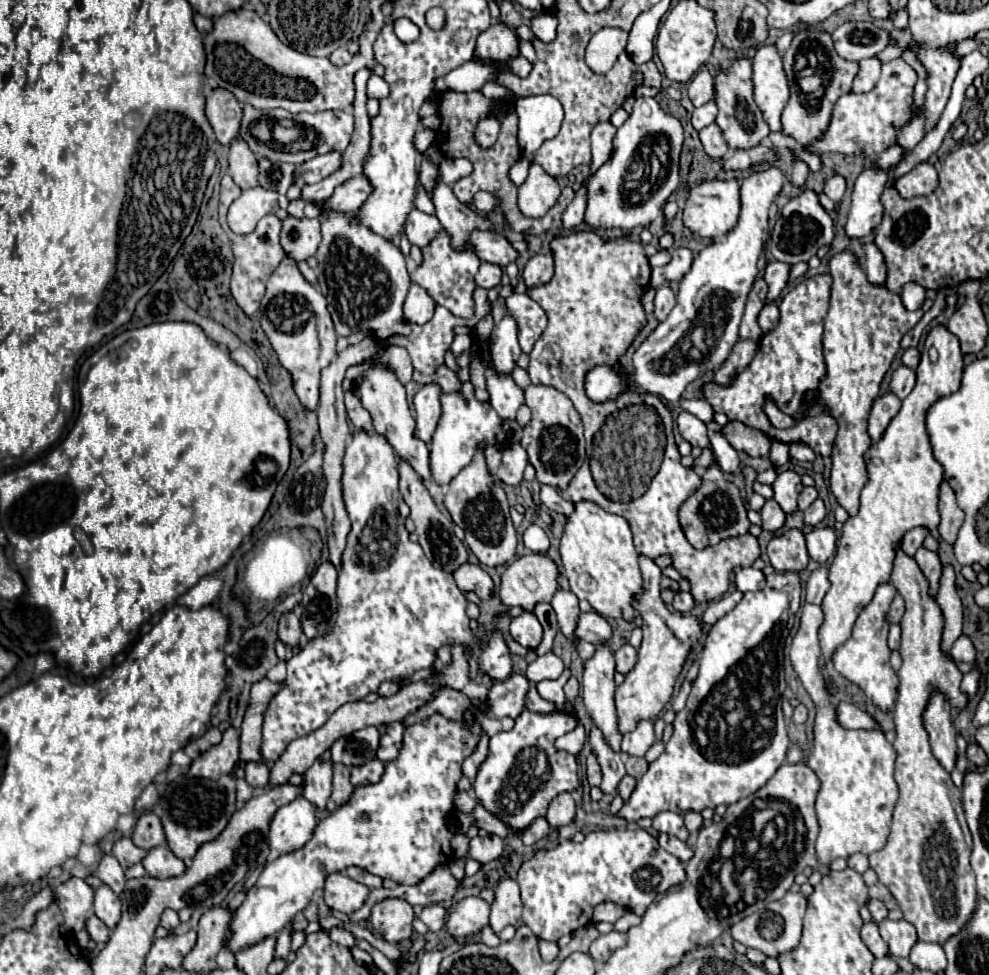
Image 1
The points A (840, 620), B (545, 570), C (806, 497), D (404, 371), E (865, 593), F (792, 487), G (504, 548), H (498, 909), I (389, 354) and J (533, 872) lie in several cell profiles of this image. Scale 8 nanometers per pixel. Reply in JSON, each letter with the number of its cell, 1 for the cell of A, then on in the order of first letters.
{"A":1,"B":2,"C":3,"D":4,"E":1,"F":5,"G":6,"H":7,"I":4,"J":8}

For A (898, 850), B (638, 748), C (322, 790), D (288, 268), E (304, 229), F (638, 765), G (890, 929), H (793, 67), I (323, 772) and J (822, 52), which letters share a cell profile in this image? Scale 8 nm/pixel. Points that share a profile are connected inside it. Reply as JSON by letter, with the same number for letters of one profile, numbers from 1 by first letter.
{"A":1,"B":2,"C":3,"D":4,"E":5,"F":6,"G":7,"H":8,"I":3,"J":8}

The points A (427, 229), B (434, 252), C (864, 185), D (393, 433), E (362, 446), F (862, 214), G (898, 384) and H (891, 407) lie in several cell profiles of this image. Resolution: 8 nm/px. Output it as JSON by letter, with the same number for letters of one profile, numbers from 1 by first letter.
{"A":1,"B":2,"C":3,"D":4,"E":5,"F":3,"G":6,"H":7}

